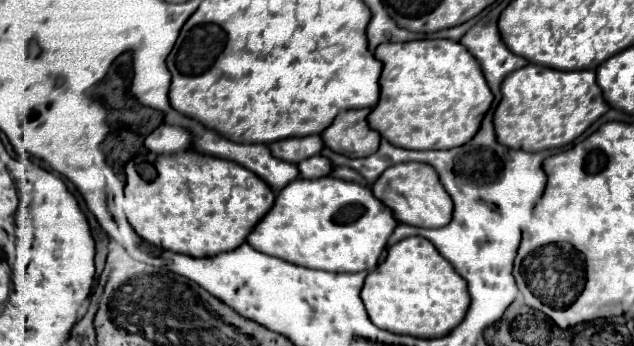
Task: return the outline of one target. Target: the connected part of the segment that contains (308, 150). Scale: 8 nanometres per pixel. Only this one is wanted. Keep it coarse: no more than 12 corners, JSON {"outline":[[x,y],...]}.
{"outline":[[318,134],[272,142],[272,156],[298,164],[320,154]]}

